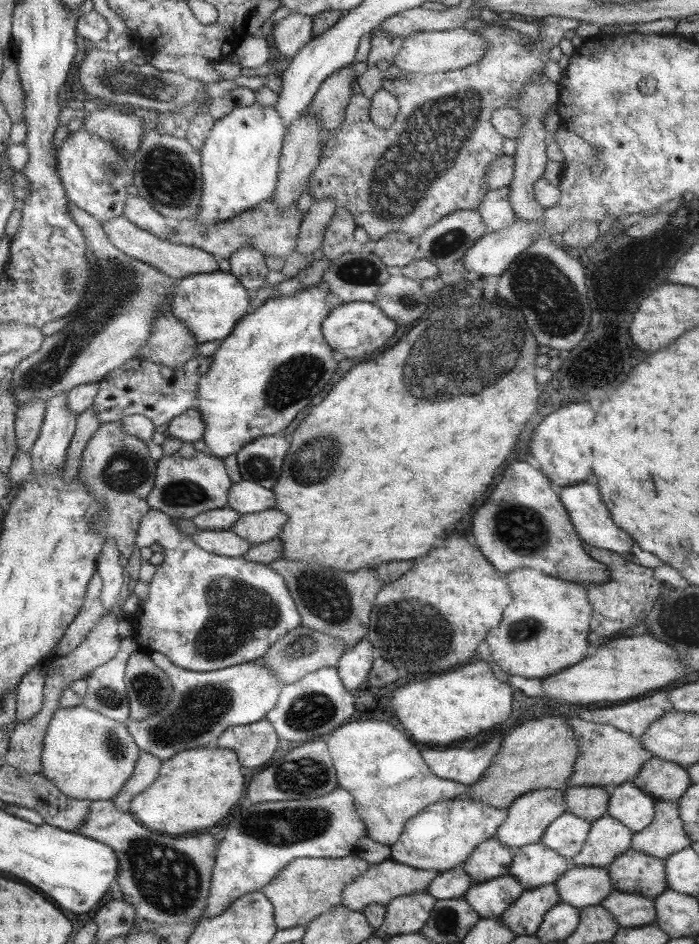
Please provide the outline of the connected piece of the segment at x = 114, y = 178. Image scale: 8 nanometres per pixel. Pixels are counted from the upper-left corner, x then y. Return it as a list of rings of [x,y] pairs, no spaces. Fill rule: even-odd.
[[[80,129],[61,142],[61,146],[55,150],[55,157],[57,177],[69,204],[77,206],[100,223],[124,212],[125,198],[128,196],[125,187],[132,182],[132,173],[118,148]]]

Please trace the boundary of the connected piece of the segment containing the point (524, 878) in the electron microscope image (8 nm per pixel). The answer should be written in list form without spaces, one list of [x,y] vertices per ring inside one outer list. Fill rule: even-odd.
[[[539,842],[512,850],[506,874],[515,877],[525,890],[553,885],[568,868],[566,858]]]

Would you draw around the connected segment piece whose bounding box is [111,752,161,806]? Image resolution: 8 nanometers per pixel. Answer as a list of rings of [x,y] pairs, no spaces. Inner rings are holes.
[[[141,752],[137,757],[131,776],[111,800],[114,806],[123,806],[125,802],[130,802],[141,790],[145,790],[155,780],[159,764],[161,764],[161,760],[153,758],[151,754]]]

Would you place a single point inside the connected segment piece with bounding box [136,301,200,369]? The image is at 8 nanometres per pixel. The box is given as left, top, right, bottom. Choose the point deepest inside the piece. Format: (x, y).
(170, 344)

